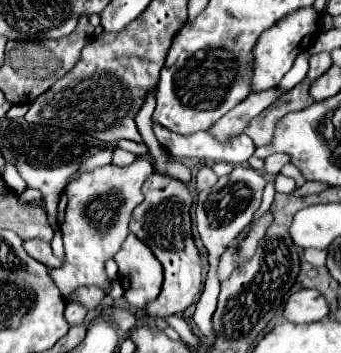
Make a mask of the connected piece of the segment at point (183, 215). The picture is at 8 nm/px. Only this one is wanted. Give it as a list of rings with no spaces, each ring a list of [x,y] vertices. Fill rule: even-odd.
[[[153,172],[143,184],[143,196],[145,200],[131,214],[129,230],[153,250],[153,254],[163,264],[163,270],[167,272],[161,294],[153,302],[149,302],[145,310],[147,316],[163,318],[183,312],[187,306],[193,304],[195,296],[201,292],[203,268],[191,234],[191,218],[189,218],[191,194],[183,182],[177,182],[167,174]]]

